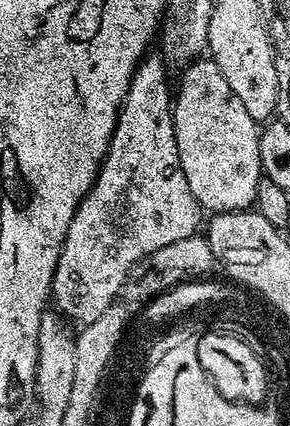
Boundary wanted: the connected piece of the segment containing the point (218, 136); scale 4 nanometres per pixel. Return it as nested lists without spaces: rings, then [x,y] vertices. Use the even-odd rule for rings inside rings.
[[[212,58],[195,60],[191,67],[180,73],[181,89],[176,89],[173,105],[175,142],[179,146],[179,162],[187,174],[187,186],[195,194],[198,204],[206,213],[240,212],[254,207],[257,187],[263,179],[259,158],[259,124],[247,114],[239,94],[227,86],[227,78]]]

